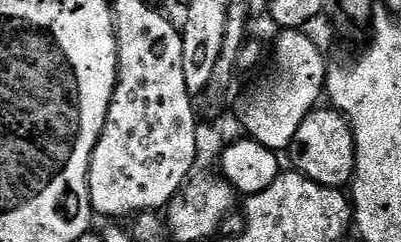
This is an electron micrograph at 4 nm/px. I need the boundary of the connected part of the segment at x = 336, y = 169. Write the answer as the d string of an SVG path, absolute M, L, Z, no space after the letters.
M318 107L299 123L299 131L295 131L295 139L289 144L287 156L293 160L292 168L320 185L332 189L348 186L353 180L357 152L353 129L349 120L332 107Z

